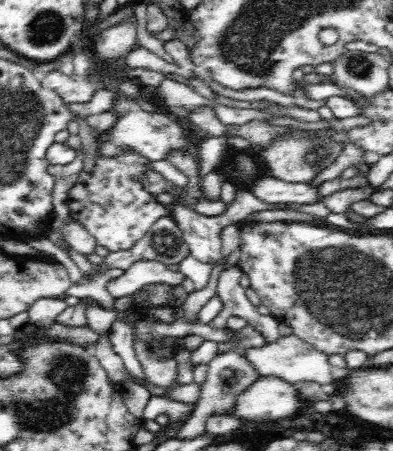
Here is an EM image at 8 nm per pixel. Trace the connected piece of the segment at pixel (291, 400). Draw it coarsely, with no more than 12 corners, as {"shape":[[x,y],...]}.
{"shape":[[259,377],[234,417],[277,422],[307,402],[291,383]]}

